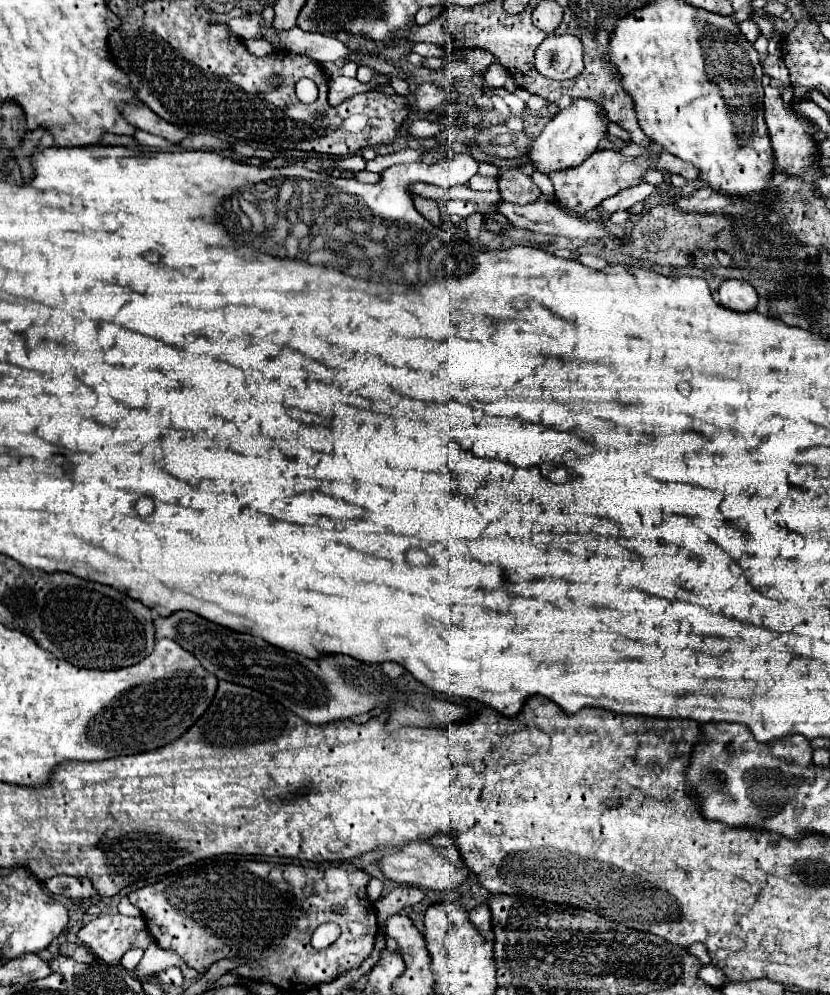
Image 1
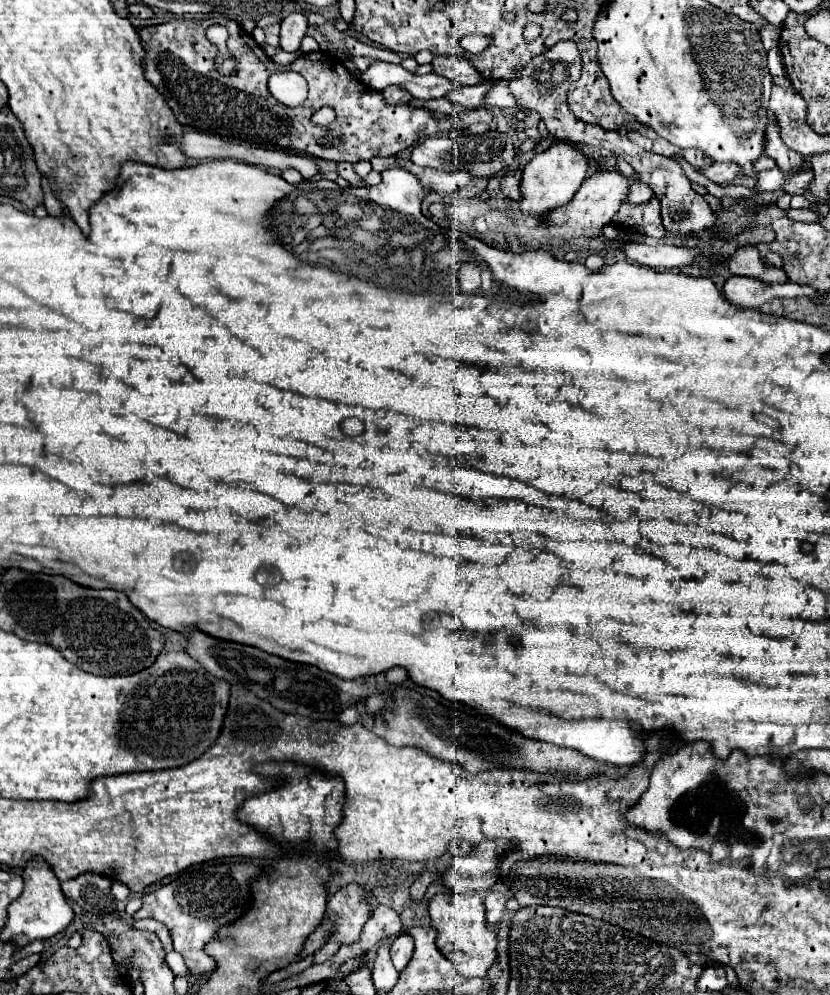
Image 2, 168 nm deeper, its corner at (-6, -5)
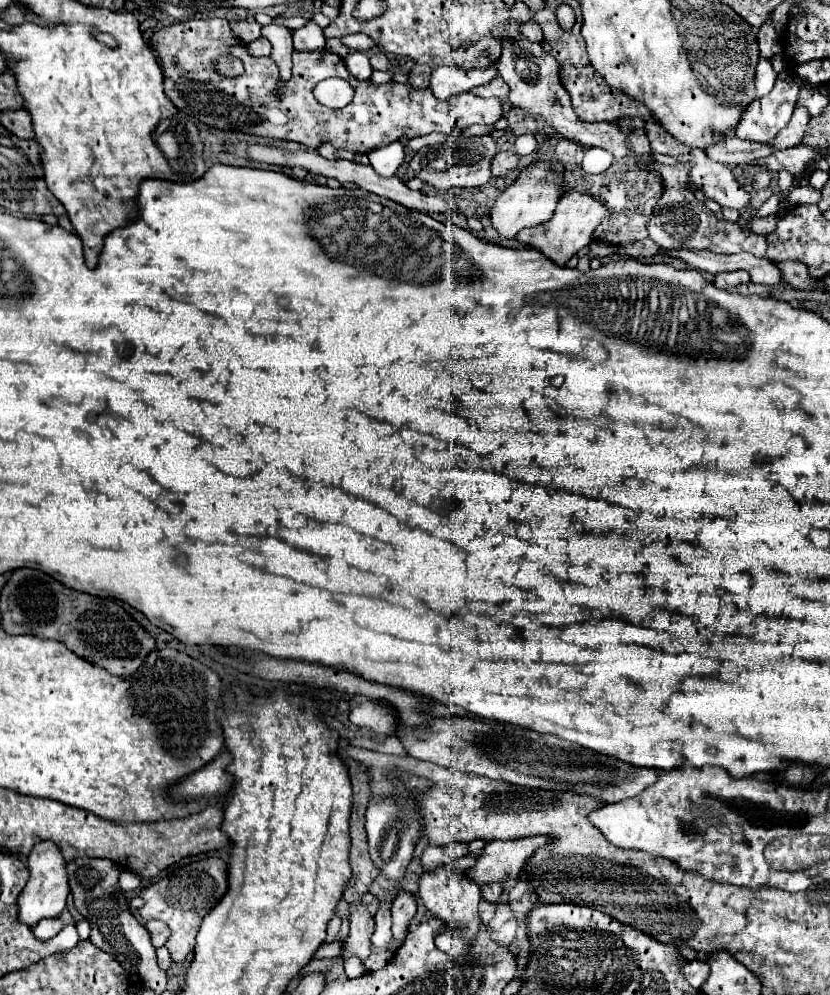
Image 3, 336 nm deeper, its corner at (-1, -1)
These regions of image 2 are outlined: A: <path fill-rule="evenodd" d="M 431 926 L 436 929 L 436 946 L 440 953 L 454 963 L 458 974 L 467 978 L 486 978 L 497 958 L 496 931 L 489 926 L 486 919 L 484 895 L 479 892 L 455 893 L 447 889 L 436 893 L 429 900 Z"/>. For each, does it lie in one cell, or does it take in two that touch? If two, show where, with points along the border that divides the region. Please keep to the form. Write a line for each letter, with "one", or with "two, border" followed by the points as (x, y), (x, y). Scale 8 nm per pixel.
A: one

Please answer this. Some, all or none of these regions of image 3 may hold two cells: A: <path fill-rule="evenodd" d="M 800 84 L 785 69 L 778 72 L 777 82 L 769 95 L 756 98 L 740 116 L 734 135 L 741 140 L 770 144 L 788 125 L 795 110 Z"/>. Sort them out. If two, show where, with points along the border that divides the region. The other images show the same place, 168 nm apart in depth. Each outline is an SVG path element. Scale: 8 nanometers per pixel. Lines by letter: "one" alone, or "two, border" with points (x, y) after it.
A: one

